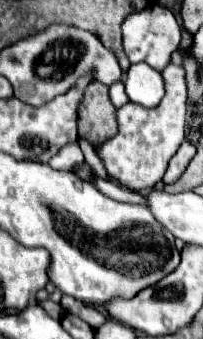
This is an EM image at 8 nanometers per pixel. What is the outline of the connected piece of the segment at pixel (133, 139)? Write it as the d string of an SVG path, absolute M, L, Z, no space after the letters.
M169 64L163 70L163 78L165 78L165 96L161 104L151 110L133 102L119 108L117 110L119 132L99 148L99 156L109 176L115 178L119 186L125 186L133 192L143 192L155 186L163 178L171 156L185 140L185 112L187 112L185 70Z

